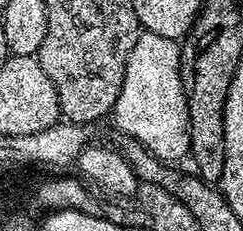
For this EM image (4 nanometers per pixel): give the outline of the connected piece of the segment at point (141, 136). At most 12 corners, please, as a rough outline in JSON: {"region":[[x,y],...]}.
{"region":[[142,32],[111,115],[159,161],[189,154],[178,39]]}

